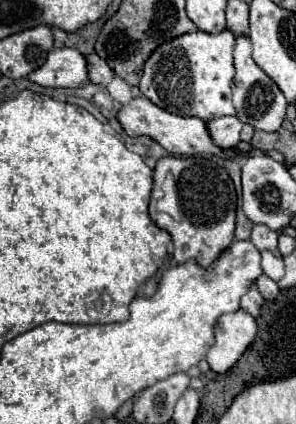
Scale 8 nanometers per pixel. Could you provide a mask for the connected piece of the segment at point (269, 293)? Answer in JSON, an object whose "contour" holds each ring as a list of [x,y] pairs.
{"contour":[[[261,275],[261,277],[257,279],[257,289],[261,291],[261,295],[263,295],[265,299],[275,299],[277,293],[279,293],[277,283],[275,283],[273,279],[269,279],[267,275]]]}

